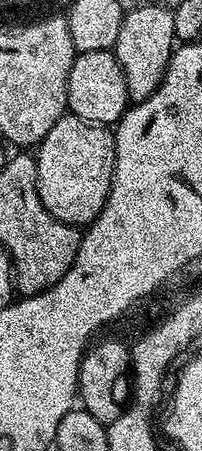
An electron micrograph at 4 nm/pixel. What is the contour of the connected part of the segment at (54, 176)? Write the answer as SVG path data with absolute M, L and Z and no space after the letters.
M66 114L54 122L34 155L42 206L67 224L87 226L96 220L110 194L116 157L115 135L105 125L91 124L89 120Z

